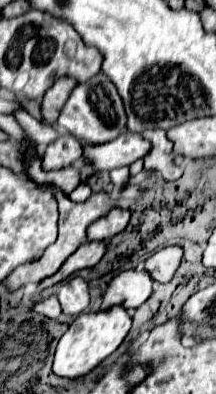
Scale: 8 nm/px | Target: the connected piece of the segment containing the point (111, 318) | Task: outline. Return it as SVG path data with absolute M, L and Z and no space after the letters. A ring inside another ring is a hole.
M111 306L107 310L99 312L83 312L79 314L71 324L69 330L59 338L57 350L55 350L55 362L53 372L63 378L77 378L83 374L89 374L103 358L107 358L111 352L119 348L123 338L127 336L131 328L131 316L123 306Z

